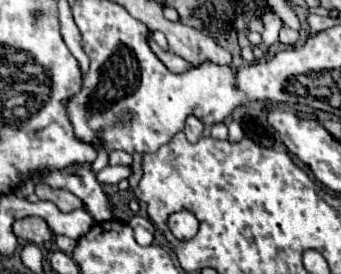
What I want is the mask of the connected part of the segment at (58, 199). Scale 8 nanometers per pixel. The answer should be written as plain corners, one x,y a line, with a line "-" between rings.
36,185
36,195
44,201
52,201
62,213
86,209
86,205
78,197
72,197
72,193
64,193
62,189
48,189
48,185

